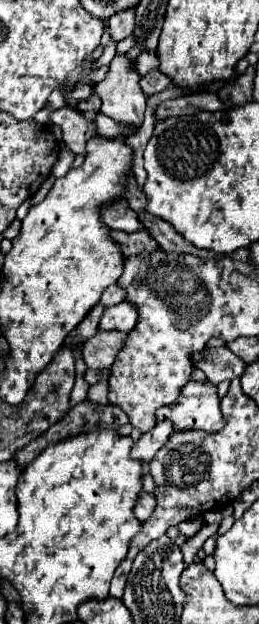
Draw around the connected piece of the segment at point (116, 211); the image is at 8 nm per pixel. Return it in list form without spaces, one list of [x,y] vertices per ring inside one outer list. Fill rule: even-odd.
[[[122,197],[112,201],[112,205],[106,205],[100,213],[100,219],[110,229],[120,229],[120,231],[128,231],[128,233],[142,231],[142,223],[138,221],[138,215],[128,207],[126,199],[122,199]]]

